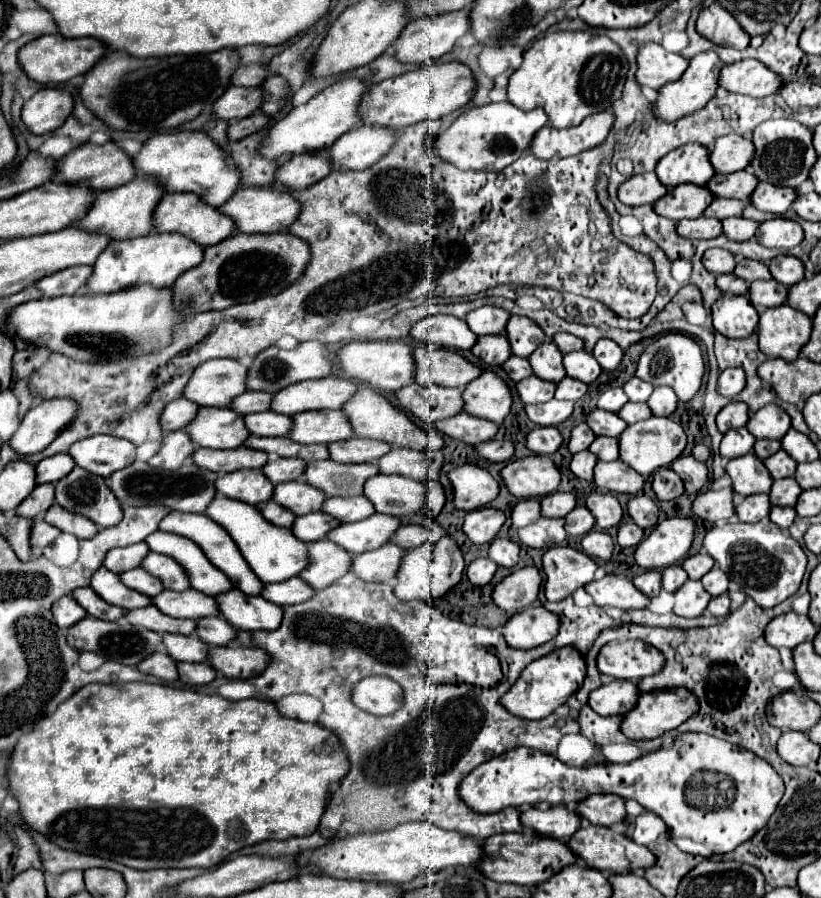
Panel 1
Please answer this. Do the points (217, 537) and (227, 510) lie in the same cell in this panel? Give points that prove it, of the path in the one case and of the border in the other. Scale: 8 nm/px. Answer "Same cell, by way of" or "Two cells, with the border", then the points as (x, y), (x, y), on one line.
Two cells, with the border (204, 513), (205, 516), (211, 518), (213, 522), (216, 522), (227, 531), (227, 534), (235, 541), (243, 558), (245, 558), (256, 576)

